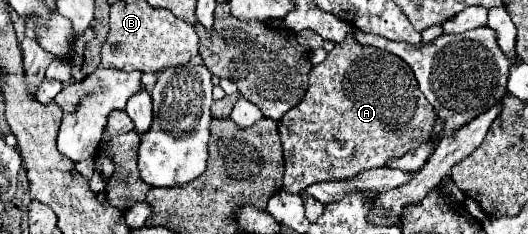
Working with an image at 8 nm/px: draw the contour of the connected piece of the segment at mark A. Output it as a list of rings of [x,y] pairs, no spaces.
[[[350,35],[346,41],[336,45],[320,65],[312,67],[310,85],[302,103],[290,109],[278,121],[286,161],[284,189],[290,193],[300,193],[314,181],[342,181],[352,179],[362,171],[384,167],[428,141],[434,121],[434,107],[418,89],[414,73],[406,61],[386,53],[384,49],[362,47],[358,41],[354,41],[354,35]]]

